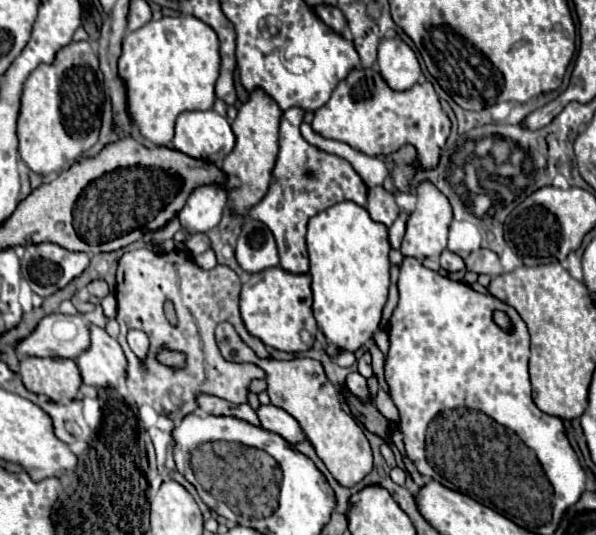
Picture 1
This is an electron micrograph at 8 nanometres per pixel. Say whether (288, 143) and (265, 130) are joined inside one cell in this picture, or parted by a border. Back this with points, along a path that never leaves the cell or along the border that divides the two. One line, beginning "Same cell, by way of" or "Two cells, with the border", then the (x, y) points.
Two cells, with the border (248, 212), (251, 206), (257, 204), (265, 196), (272, 181), (274, 181), (273, 170), (279, 153), (280, 121), (284, 111)

